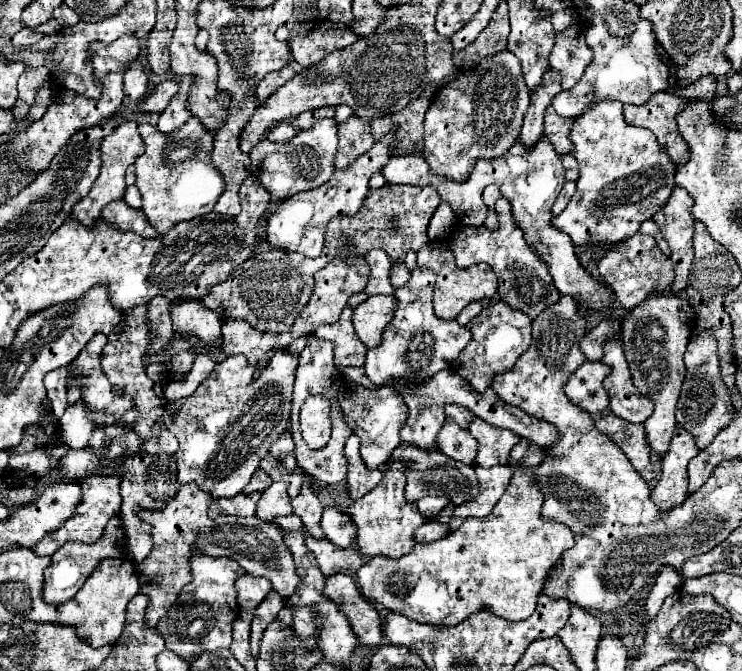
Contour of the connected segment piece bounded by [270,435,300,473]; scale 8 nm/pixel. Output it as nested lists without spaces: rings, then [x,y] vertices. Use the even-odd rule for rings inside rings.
[[[284,435],[280,437],[272,447],[270,447],[270,455],[288,471],[288,473],[294,473],[298,467],[296,463],[296,457],[294,457],[294,441],[290,435]]]

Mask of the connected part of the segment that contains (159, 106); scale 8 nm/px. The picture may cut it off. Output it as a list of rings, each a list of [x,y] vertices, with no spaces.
[[[166,79],[164,83],[160,83],[160,85],[144,99],[144,103],[138,105],[138,109],[144,111],[144,113],[162,113],[164,107],[168,107],[170,99],[178,93],[178,89],[180,89],[180,83],[178,83],[178,81]]]

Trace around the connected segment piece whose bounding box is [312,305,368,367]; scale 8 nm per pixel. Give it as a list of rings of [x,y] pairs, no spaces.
[[[346,305],[340,319],[334,325],[322,325],[314,333],[318,339],[332,341],[334,347],[334,363],[336,367],[350,367],[350,365],[364,365],[368,347],[356,337],[356,331],[352,327],[352,307]]]

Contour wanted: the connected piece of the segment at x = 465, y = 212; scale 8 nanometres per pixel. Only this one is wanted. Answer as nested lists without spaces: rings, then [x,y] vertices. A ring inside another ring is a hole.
[[[542,137],[542,141],[538,141],[532,147],[532,153],[528,153],[520,143],[516,143],[500,159],[476,161],[472,175],[462,183],[450,181],[442,175],[434,175],[422,155],[392,157],[388,161],[388,165],[382,169],[382,175],[384,175],[386,183],[394,183],[394,185],[404,183],[404,185],[418,185],[418,187],[426,187],[426,185],[434,187],[438,191],[438,195],[442,197],[442,201],[450,203],[458,225],[475,227],[482,226],[488,216],[488,207],[482,198],[483,190],[490,183],[496,183],[500,187],[500,193],[510,201],[514,221],[526,233],[526,241],[540,253],[540,257],[544,257],[546,265],[550,267],[550,275],[554,279],[556,289],[562,295],[572,297],[580,309],[610,313],[610,309],[614,305],[612,289],[606,283],[600,283],[598,279],[594,279],[588,273],[588,269],[582,267],[576,253],[572,251],[570,235],[562,233],[550,225],[552,205],[554,205],[556,197],[560,195],[560,189],[566,179],[564,179],[564,167],[560,165],[560,155],[554,151],[552,143],[546,137]]]

